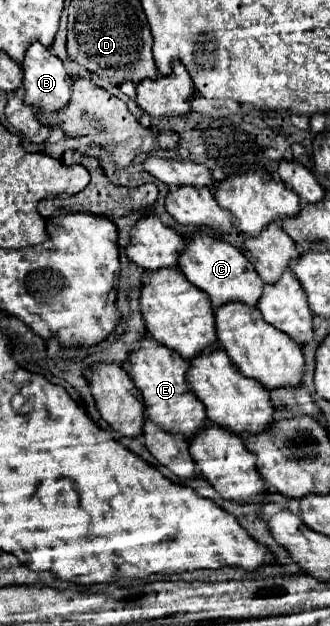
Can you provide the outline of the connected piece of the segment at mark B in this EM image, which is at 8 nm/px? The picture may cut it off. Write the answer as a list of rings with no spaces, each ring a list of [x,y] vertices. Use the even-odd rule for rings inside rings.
[[[32,43],[20,67],[24,71],[24,103],[36,105],[44,111],[56,111],[60,105],[68,103],[72,77],[66,73],[64,63],[52,55],[48,47]]]

